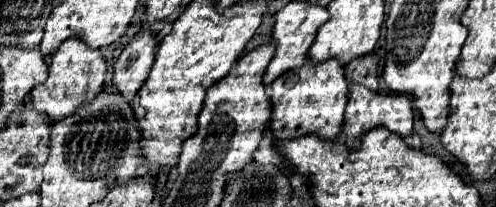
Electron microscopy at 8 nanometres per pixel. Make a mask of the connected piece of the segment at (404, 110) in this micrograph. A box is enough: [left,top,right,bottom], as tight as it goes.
[343,85,413,147]

